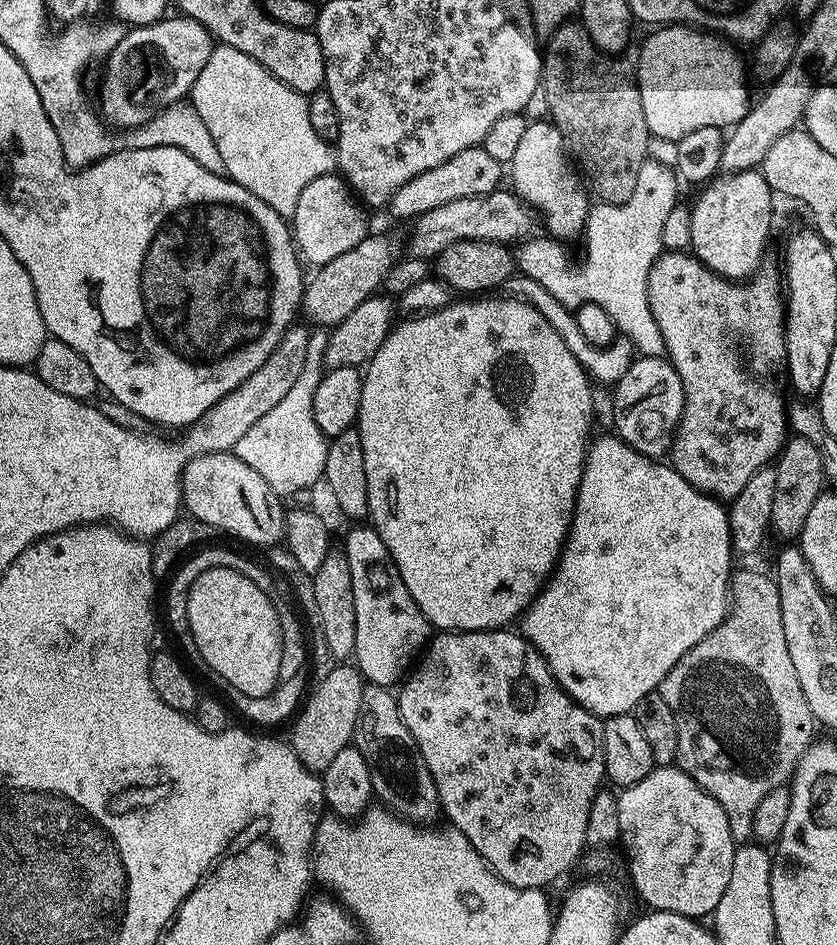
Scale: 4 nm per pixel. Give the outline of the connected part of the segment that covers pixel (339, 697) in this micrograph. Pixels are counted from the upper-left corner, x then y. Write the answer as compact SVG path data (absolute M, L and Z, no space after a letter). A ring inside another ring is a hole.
M340 662L332 668L316 684L316 689L307 693L294 723L291 725L292 749L310 771L322 774L330 761L338 754L338 750L349 747L353 743L358 722L358 705L362 703L362 690L366 681L359 668L348 662Z

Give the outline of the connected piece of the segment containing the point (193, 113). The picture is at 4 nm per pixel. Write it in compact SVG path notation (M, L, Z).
M182 99L170 106L164 107L160 114L148 120L146 123L139 124L136 127L126 129L114 129L103 123L101 119L96 119L96 132L100 136L108 136L116 148L108 148L110 154L124 153L126 150L154 149L158 146L170 146L178 148L198 162L200 166L205 167L211 173L225 175L225 163L222 154L218 151L218 146L214 143L214 138L210 135L210 130L206 127L206 122L202 116L195 110L189 99Z

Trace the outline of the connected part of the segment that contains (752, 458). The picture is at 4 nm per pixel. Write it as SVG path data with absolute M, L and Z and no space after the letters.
M663 251L660 257L654 262L650 270L648 279L648 297L650 298L650 312L654 314L654 320L658 322L658 328L662 330L662 336L666 342L668 360L676 368L679 378L682 380L682 390L685 392L685 404L682 410L680 422L676 427L675 436L672 438L670 449L671 467L686 482L690 482L698 490L702 490L707 496L715 496L717 501L731 502L733 498L754 478L754 474L762 468L769 467L780 454L780 449L784 446L784 441L789 435L789 417L786 415L786 401L771 388L764 380L759 380L756 376L751 376L744 369L744 364L740 361L740 352L736 345L744 344L748 350L748 356L752 359L752 364L760 368L763 364L780 364L785 363L784 359L784 317L785 317L785 289L782 287L782 272L779 267L776 268L769 262L761 263L756 272L749 279L741 282L738 280L727 280L725 276L720 276L717 272L711 272L708 267L697 258L691 251Z

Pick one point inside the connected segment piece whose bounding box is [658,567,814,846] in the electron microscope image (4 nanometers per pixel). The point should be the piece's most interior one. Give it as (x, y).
(743, 721)

